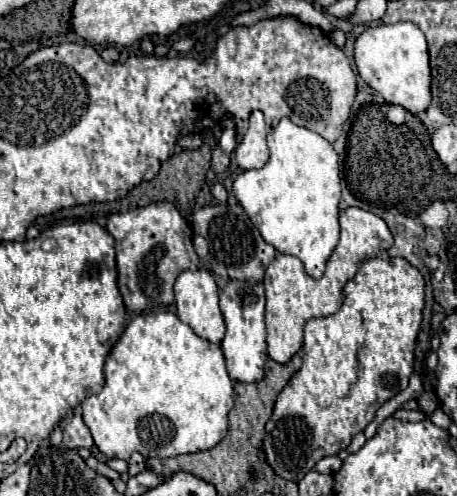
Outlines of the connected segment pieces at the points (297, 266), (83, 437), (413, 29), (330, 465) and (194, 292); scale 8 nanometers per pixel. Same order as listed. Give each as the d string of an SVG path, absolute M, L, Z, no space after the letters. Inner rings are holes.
M349 207L341 213L341 239L333 255L327 261L327 269L321 279L311 279L301 261L293 255L277 255L265 271L265 295L267 295L267 345L269 357L277 363L287 363L303 347L303 325L313 317L327 317L335 313L343 303L343 287L355 277L359 265L367 257L377 257L381 251L393 245L393 235L387 223L359 207Z
M75 413L73 419L65 425L65 431L63 431L63 445L69 447L69 449L79 449L79 447L87 447L91 449L95 443L91 441L91 433L89 433L89 427L83 423L81 415Z
M413 23L371 25L355 41L355 63L361 79L385 97L391 105L401 105L413 115L425 113L431 101L431 69L423 31Z
M331 455L331 457L323 457L317 465L315 465L315 469L319 471L319 473L325 473L325 475L333 475L333 473L337 473L339 469L341 469L341 459L337 457L337 455Z
M183 271L175 281L175 305L179 319L187 323L201 339L207 339L211 343L219 343L223 339L225 323L219 309L219 289L209 271Z

